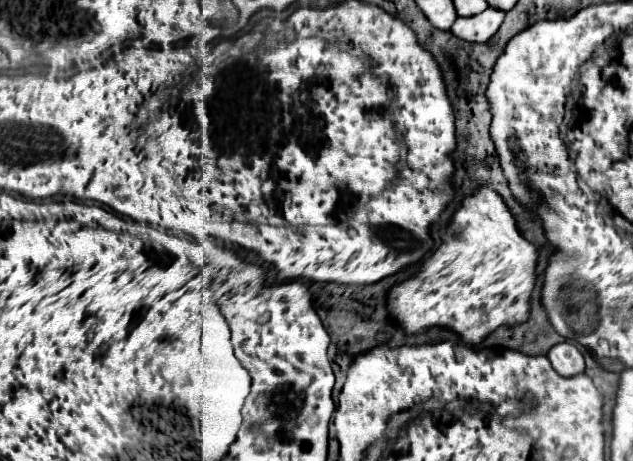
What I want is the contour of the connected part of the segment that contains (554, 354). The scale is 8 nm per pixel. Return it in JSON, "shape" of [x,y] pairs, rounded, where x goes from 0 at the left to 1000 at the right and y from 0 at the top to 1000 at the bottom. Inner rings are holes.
{"shape":[[[882,744],[869,757],[866,779],[872,796],[888,813],[888,818],[907,818],[923,805],[923,779],[919,766],[904,748],[904,744]]]}

